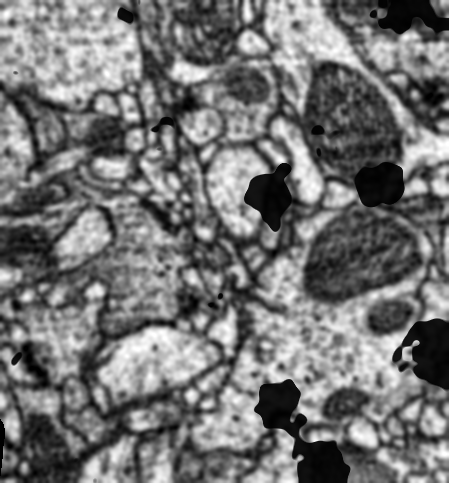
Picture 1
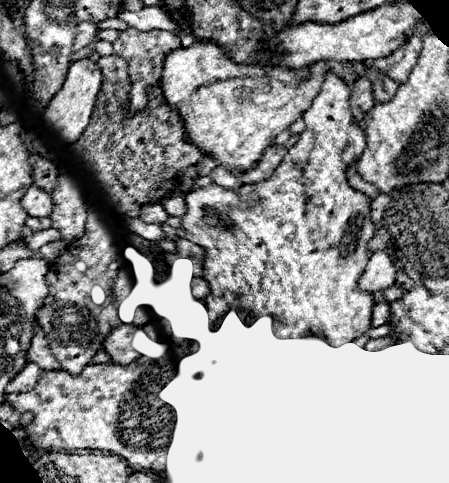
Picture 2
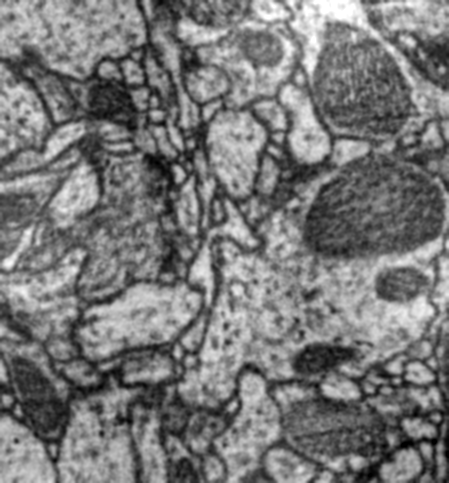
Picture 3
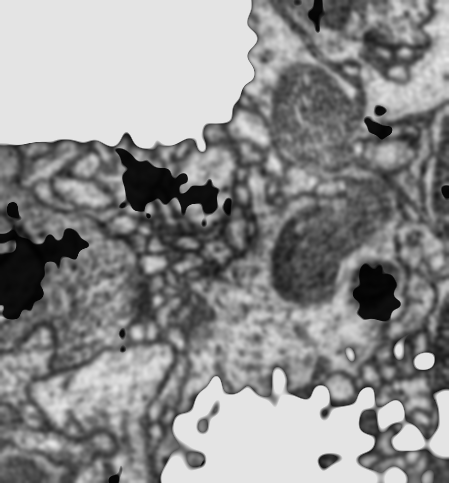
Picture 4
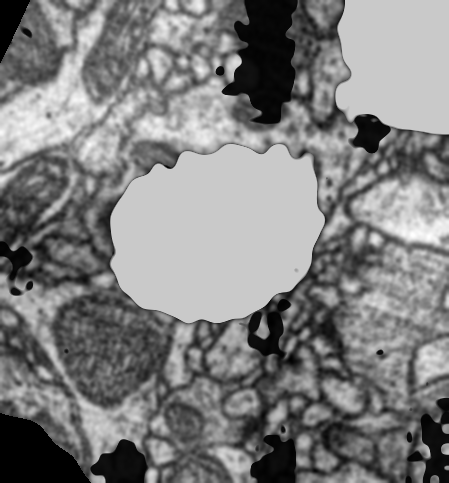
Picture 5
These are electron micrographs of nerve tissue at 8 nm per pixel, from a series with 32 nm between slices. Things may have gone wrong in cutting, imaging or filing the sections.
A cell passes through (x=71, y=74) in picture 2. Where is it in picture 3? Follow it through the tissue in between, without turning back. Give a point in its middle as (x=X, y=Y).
(x=78, y=195)

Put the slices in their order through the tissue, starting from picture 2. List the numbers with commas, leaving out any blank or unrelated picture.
2, 4, 5, 1, 3

